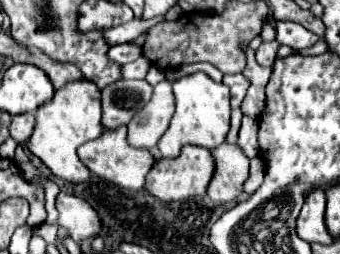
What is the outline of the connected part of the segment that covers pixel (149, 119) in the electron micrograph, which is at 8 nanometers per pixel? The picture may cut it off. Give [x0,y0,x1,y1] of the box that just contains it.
[127,81,175,151]

